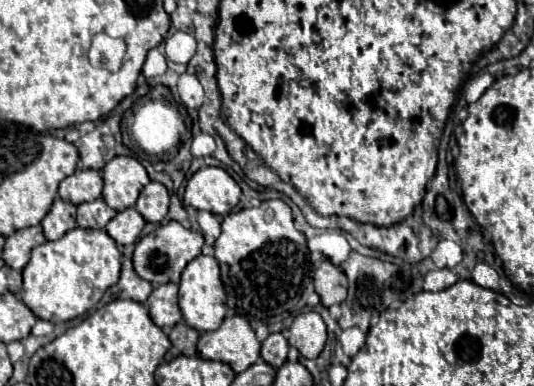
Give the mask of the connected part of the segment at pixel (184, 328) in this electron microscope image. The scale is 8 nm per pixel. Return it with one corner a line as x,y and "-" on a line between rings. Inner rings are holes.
181,321
171,329
169,339
181,355
195,355
195,345
197,345
199,333
193,327
189,327
185,321

